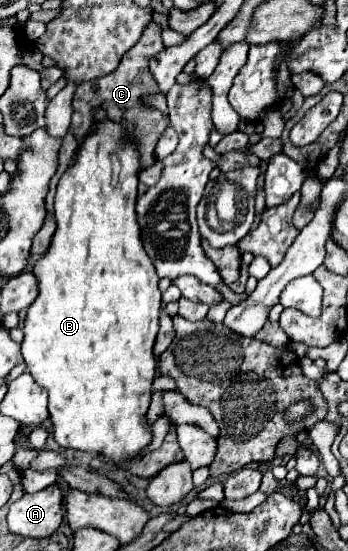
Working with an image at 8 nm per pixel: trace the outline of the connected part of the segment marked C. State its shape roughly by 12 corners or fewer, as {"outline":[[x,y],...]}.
{"outline":[[149,22],[119,66],[73,94],[77,142],[101,106],[139,142],[143,168],[169,122],[143,98],[159,92],[149,60],[165,44]]}

